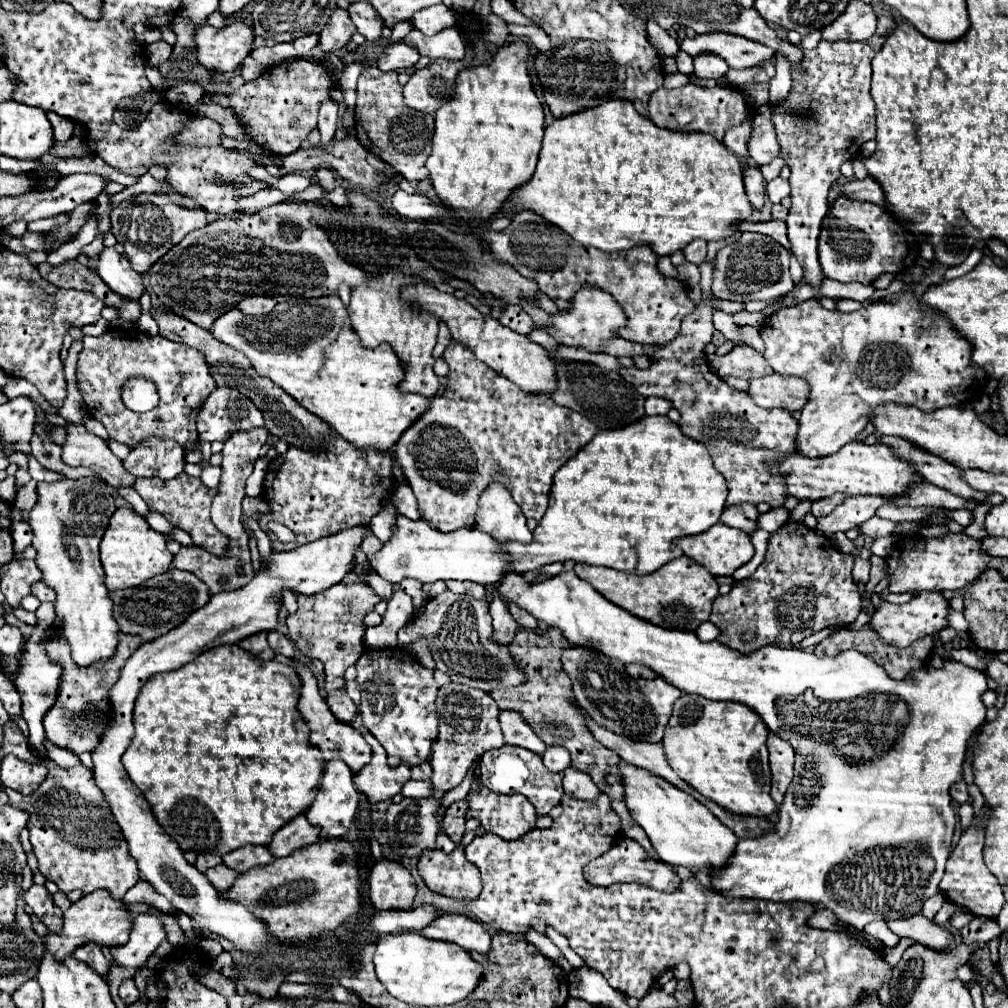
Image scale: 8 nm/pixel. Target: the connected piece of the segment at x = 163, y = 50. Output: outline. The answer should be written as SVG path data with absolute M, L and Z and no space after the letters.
M164 39L146 45L146 53L148 53L148 63L150 65L162 65L164 61L168 61L170 53L172 53L172 45L168 45Z

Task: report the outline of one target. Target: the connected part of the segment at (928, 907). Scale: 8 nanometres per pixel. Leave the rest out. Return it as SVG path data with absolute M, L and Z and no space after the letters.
M936 893L934 897L930 897L926 903L924 903L924 907L922 907L922 913L928 917L928 919L934 919L934 915L938 913L938 909L942 907L942 903L946 901L946 897L942 895L942 893Z

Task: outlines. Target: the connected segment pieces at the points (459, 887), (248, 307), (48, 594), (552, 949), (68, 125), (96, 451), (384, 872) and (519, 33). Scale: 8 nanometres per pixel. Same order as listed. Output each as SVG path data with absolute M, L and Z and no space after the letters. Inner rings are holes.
M462 849L452 853L424 851L418 861L418 873L432 891L452 899L476 899L482 891L480 871L466 859Z
M248 297L244 301L240 301L236 307L242 309L242 313L246 315L266 315L274 309L276 301L270 297Z
M38 581L38 583L32 585L32 595L36 595L42 603L44 603L44 601L54 601L54 599L56 599L56 591L50 589L44 581Z
M530 929L530 931L526 933L526 939L528 939L532 945L536 945L536 949L538 949L540 953L544 953L548 959L556 961L556 959L560 957L560 949L558 949L546 935L540 935L540 933L536 933L534 929Z
M48 111L46 115L48 115L50 123L52 123L56 141L68 141L68 139L74 137L74 121L70 121L68 117L60 117L60 115L54 113L54 111Z
M68 425L68 437L62 447L62 461L70 467L88 467L96 471L114 489L134 487L136 477L124 467L124 463L110 451L102 437L86 431L84 425Z
M390 859L376 861L368 883L374 909L412 909L418 887L402 863Z
M510 25L510 33L516 37L526 37L538 51L548 51L550 49L550 37L536 27L520 27L520 25Z

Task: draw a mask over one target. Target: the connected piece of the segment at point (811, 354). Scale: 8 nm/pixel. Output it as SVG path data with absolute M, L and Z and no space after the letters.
M900 293L888 301L878 301L878 303L870 303L868 307L862 307L854 313L842 313L842 311L828 311L820 305L818 299L808 299L808 301L802 301L798 305L792 305L792 307L782 307L778 309L768 321L766 325L762 327L764 333L762 339L764 339L764 345L766 345L766 351L764 351L764 357L766 361L770 363L770 367L776 371L776 373L782 373L782 375L798 375L802 377L808 385L810 385L810 395L808 395L808 401L802 409L802 415L800 415L800 433L798 433L798 445L796 449L808 457L822 457L822 455L832 455L836 453L840 447L844 447L846 443L850 441L856 441L856 437L860 435L860 431L870 423L872 419L872 411L878 409L880 405L884 403L896 403L896 405L916 405L920 411L926 411L926 413L932 413L936 409L942 409L944 405L962 405L970 399L974 399L982 389L984 389L984 383L986 383L986 377L984 377L984 371L982 369L976 369L976 365L972 365L970 357L968 357L968 341L964 341L964 337L956 337L956 333L952 333L952 329L948 329L948 321L932 321L930 319L932 313L928 313L928 309L920 309L920 301L910 295L910 293Z

